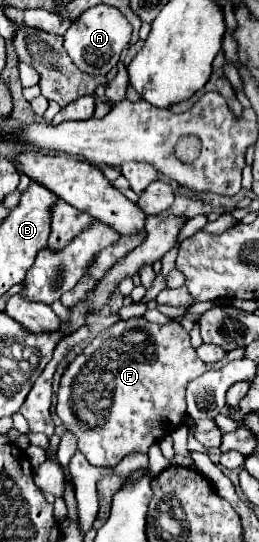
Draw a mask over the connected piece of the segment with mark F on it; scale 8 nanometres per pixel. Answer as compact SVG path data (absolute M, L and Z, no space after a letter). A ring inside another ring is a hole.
M144 316L120 320L110 328L102 330L70 362L60 380L56 414L64 422L64 426L76 434L78 450L86 456L86 460L94 466L110 468L132 452L148 452L154 440L162 440L168 432L182 424L186 416L186 384L210 368L222 368L222 364L226 362L202 362L196 356L196 350L190 346L190 334L178 322L168 322L160 326L148 322Z

